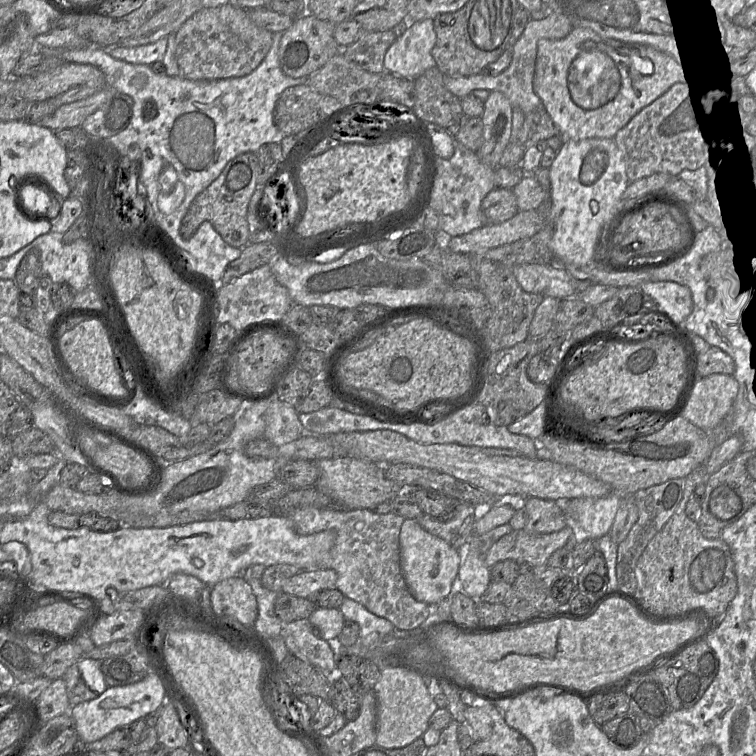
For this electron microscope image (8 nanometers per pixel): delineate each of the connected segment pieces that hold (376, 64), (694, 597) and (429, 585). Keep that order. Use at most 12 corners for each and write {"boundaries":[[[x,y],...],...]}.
{"boundaries":[[[398,30],[363,32],[341,53],[383,75]],[[681,505],[635,566],[657,613],[720,619],[737,593],[728,545]],[[406,518],[399,534],[407,588],[433,606],[460,590],[460,554]]]}

